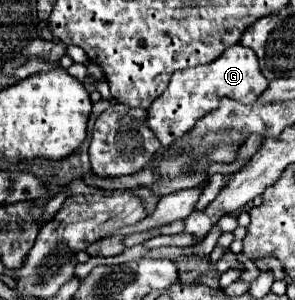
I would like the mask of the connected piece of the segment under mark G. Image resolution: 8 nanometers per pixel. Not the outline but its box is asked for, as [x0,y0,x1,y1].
[149,43,269,147]

